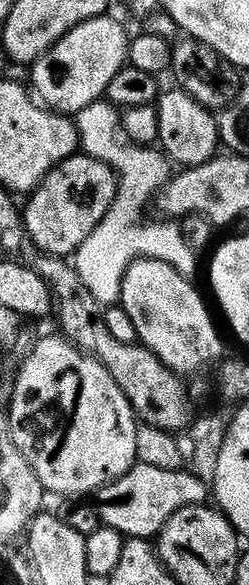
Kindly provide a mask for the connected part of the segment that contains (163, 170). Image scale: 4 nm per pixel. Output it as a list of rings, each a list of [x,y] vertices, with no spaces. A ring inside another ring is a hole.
[[[88,104],[83,110],[75,114],[75,123],[77,126],[78,143],[80,149],[91,157],[99,158],[100,161],[107,162],[111,165],[113,171],[117,174],[117,192],[112,200],[111,206],[108,207],[107,214],[96,224],[95,230],[91,232],[80,243],[73,253],[73,265],[79,278],[93,297],[102,306],[113,306],[120,301],[122,278],[126,274],[131,262],[143,257],[153,257],[159,261],[165,261],[171,266],[175,266],[181,274],[187,277],[194,277],[197,270],[196,251],[190,247],[188,241],[183,238],[179,230],[173,232],[163,232],[159,224],[143,222],[143,208],[154,199],[154,196],[168,184],[173,168],[167,156],[160,149],[150,145],[137,145],[132,142],[115,142],[111,136],[103,136],[103,124],[99,120],[93,120],[94,105]]]

